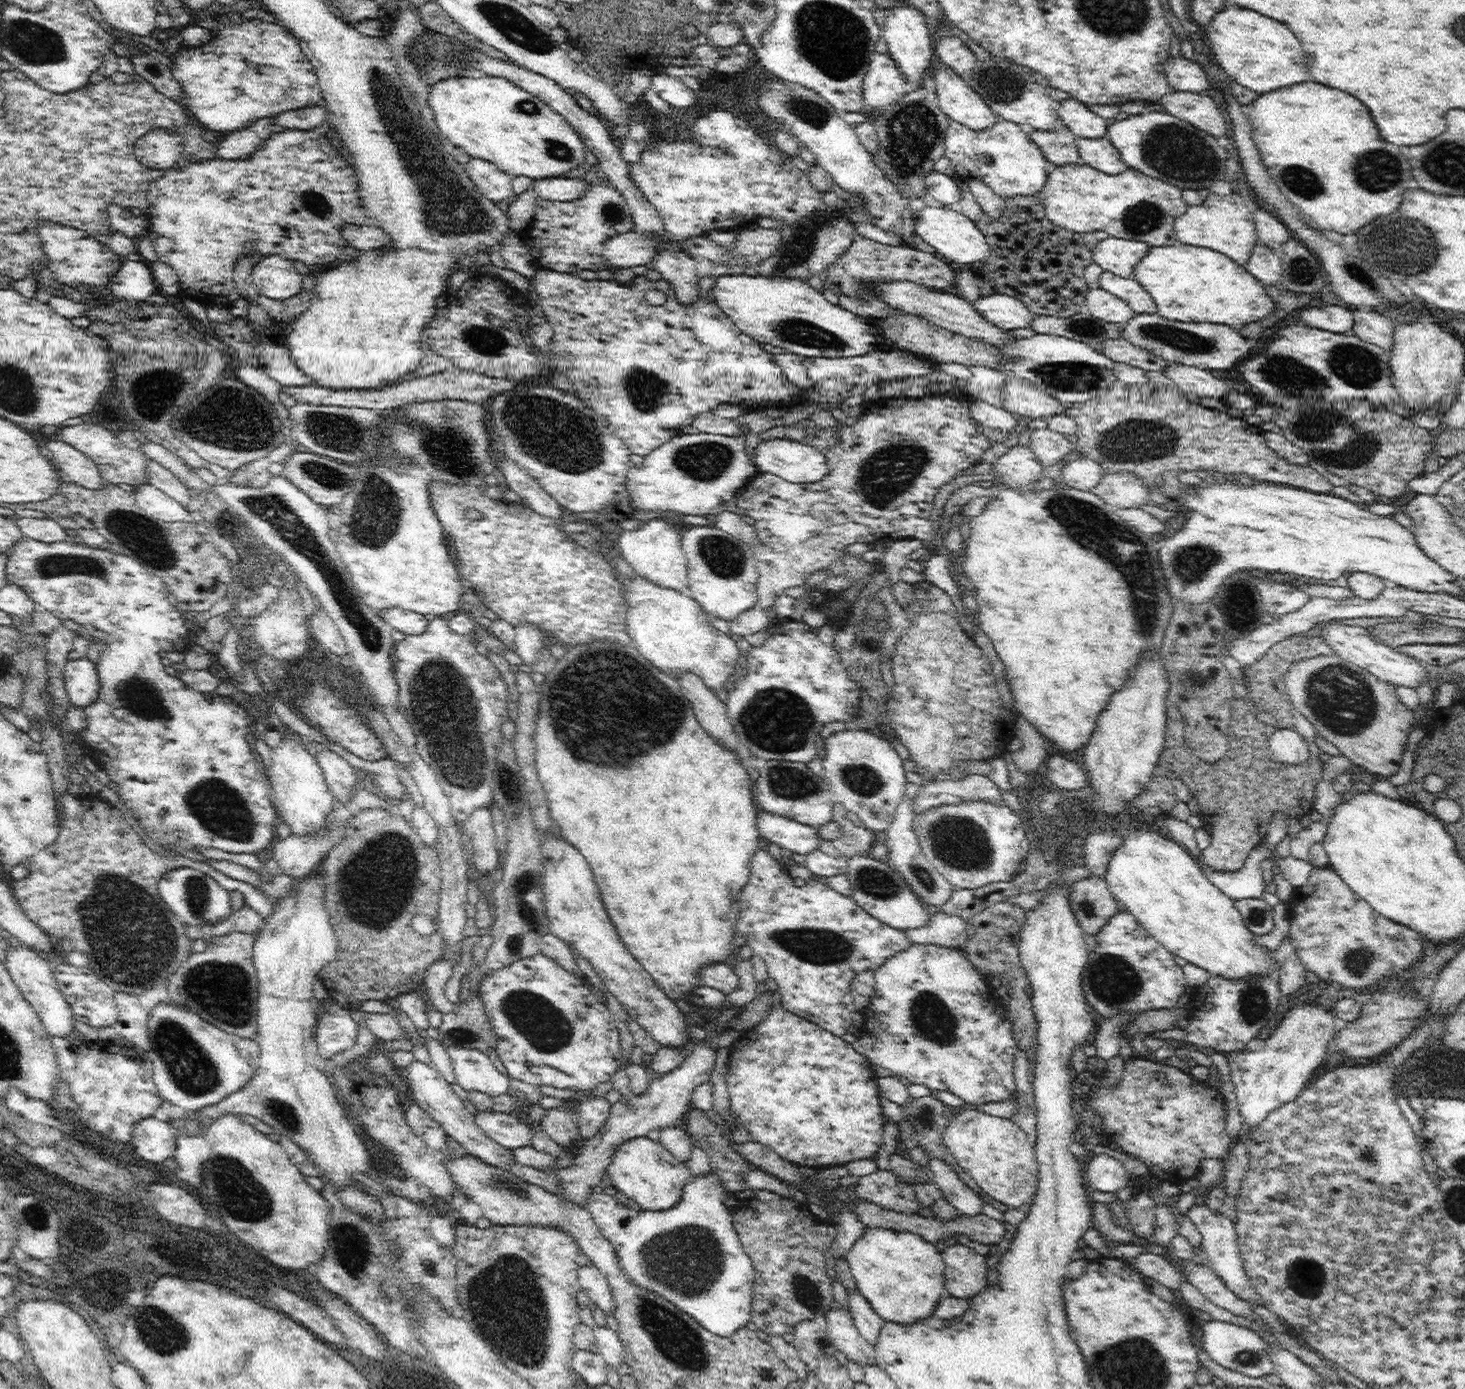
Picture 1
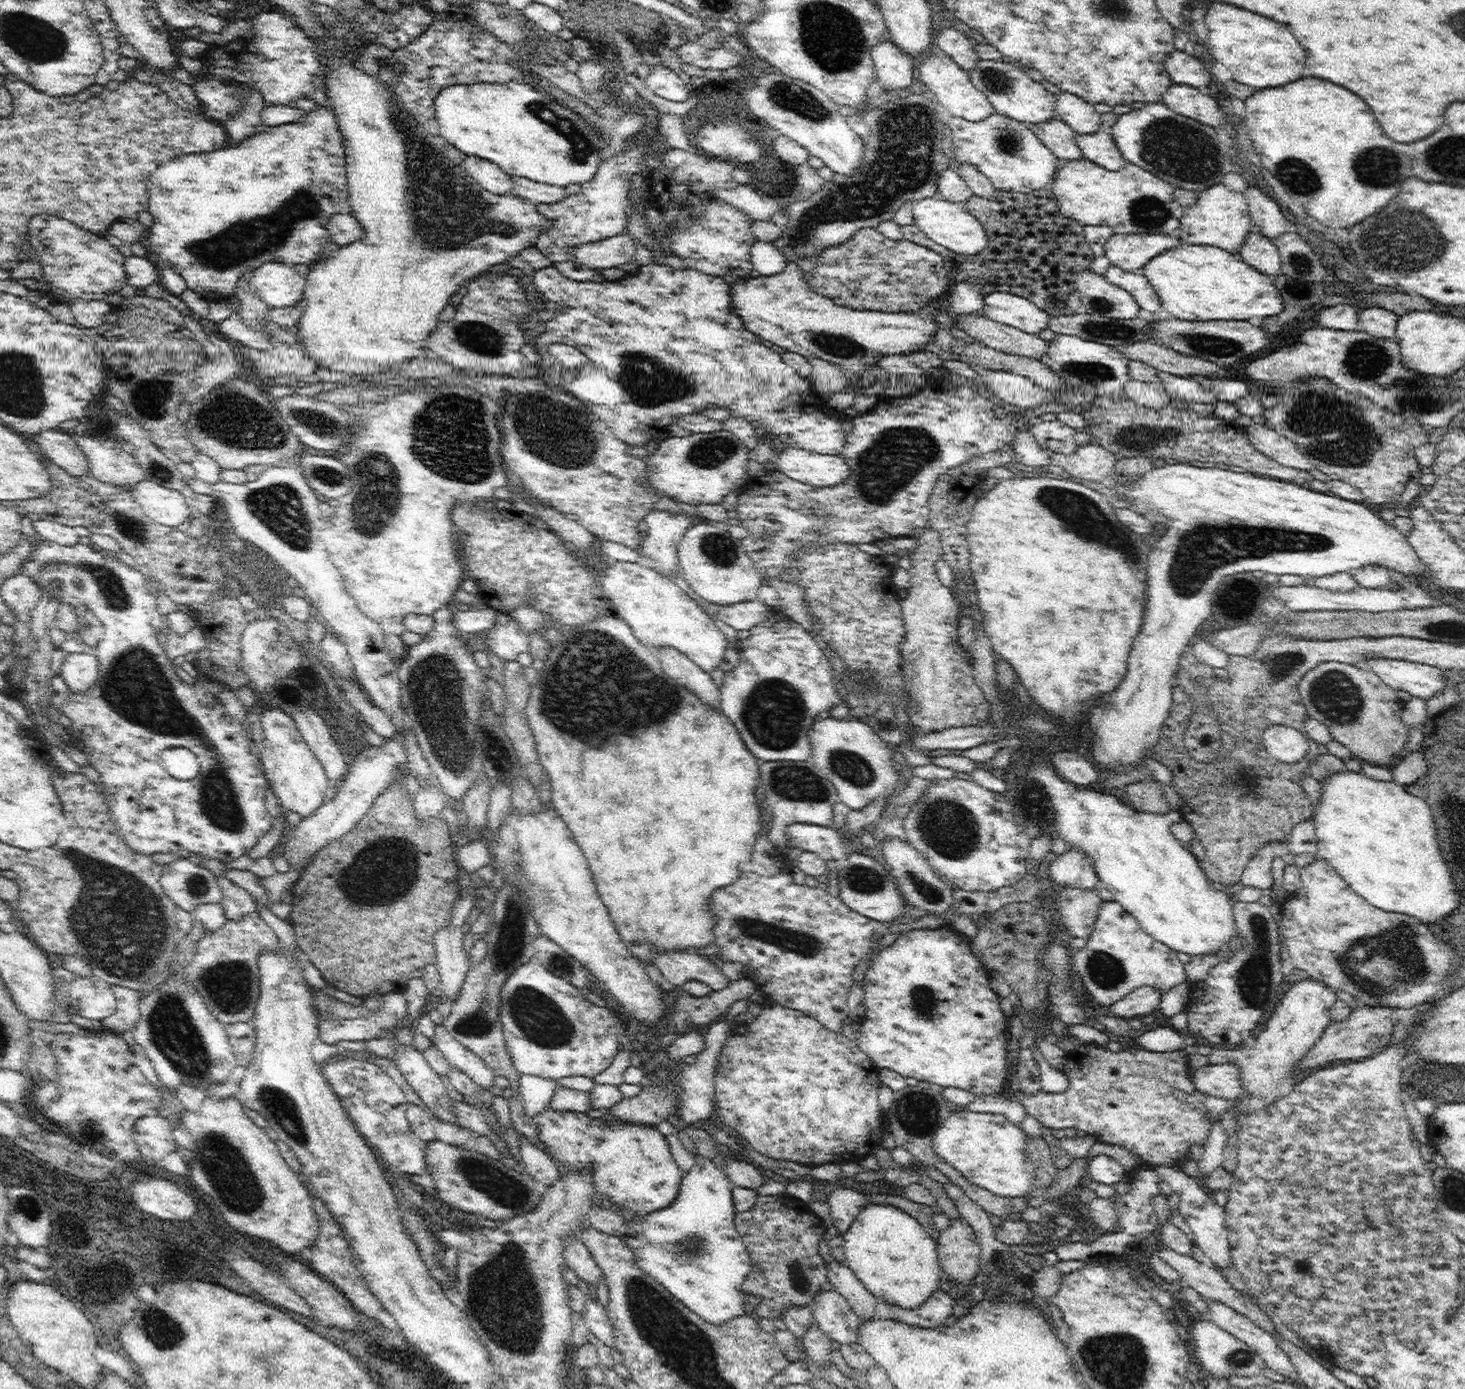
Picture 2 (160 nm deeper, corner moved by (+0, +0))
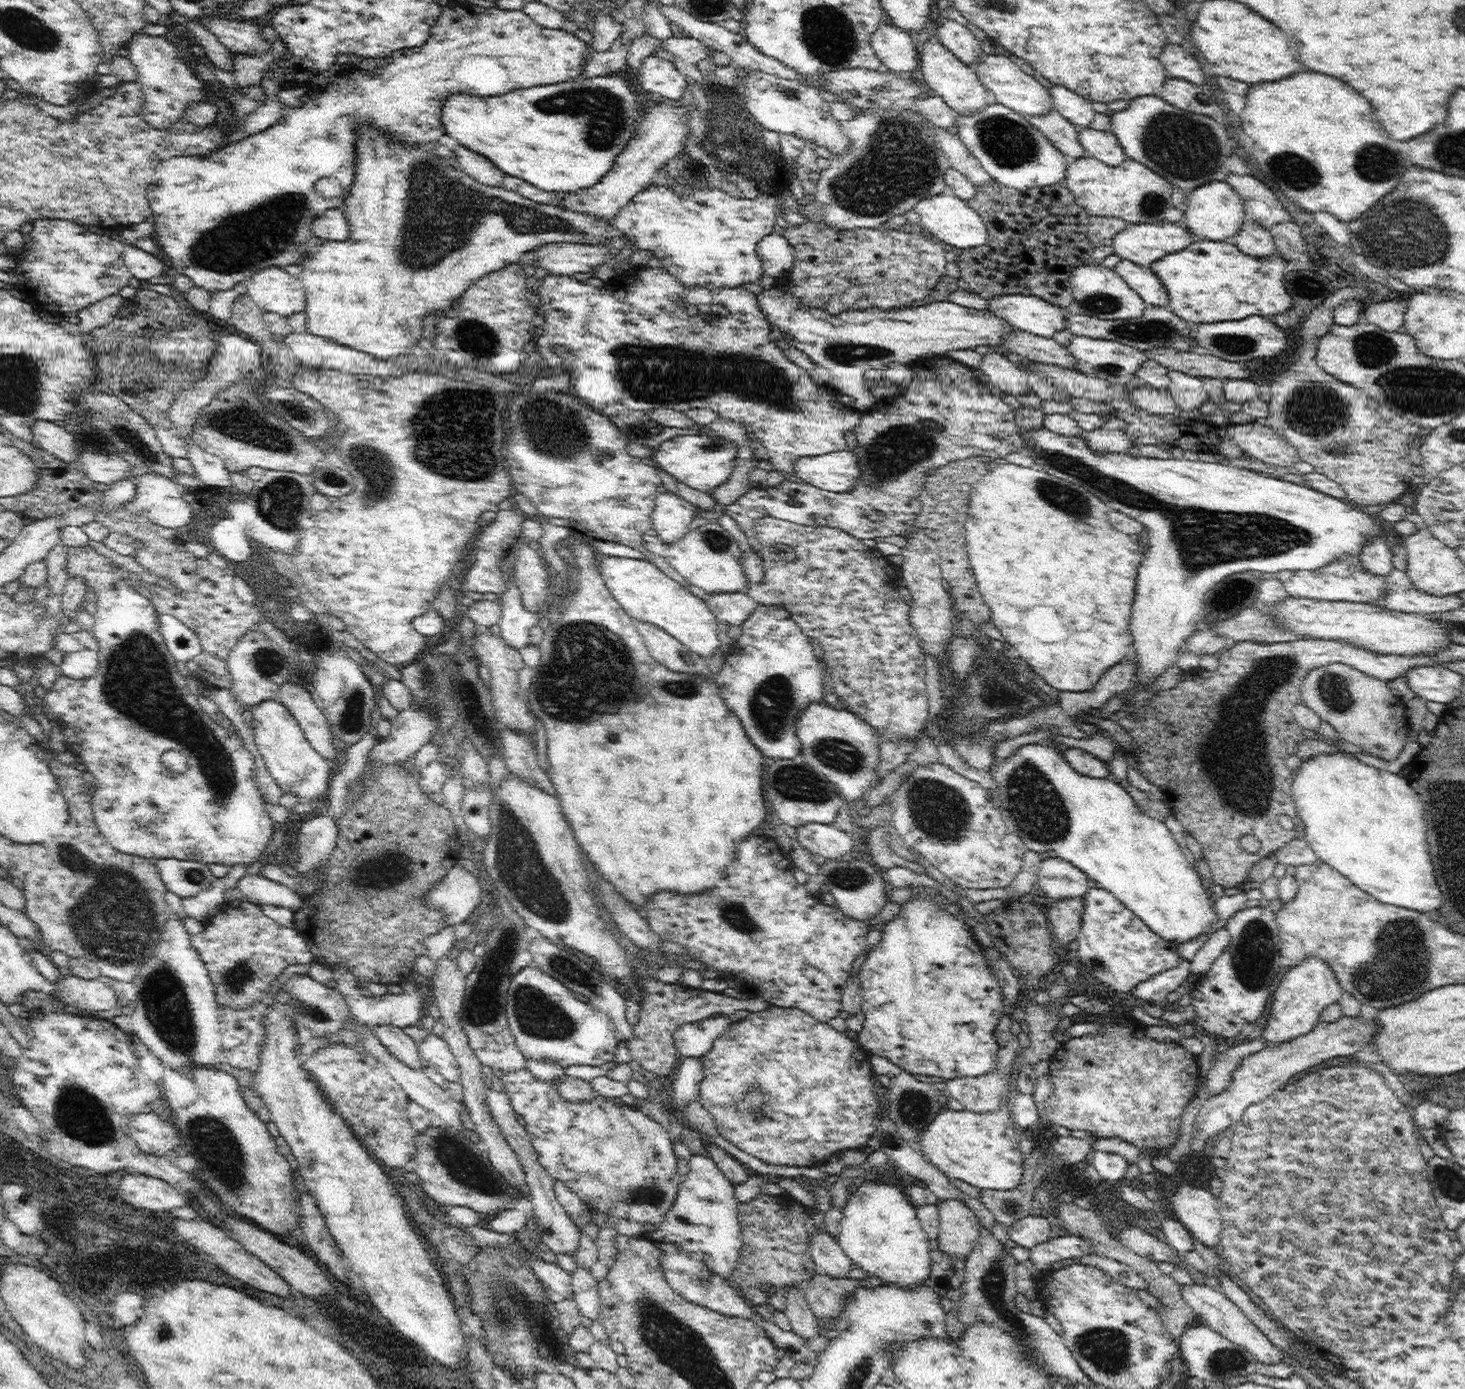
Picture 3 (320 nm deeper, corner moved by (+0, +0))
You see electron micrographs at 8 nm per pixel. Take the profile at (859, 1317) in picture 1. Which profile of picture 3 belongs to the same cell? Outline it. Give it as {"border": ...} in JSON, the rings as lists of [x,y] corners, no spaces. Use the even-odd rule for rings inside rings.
{"border":[[[826,1230],[824,1233],[818,1231],[813,1236],[811,1255],[816,1263],[818,1275],[830,1276],[832,1279],[852,1278],[855,1264]]]}

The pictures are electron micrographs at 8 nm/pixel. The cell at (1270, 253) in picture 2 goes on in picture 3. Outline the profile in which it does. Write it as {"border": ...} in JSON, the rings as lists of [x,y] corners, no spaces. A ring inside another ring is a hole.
{"border":[[[1247,218],[1239,233],[1232,238],[1240,252],[1254,259],[1269,259],[1277,256],[1277,246],[1271,231]]]}

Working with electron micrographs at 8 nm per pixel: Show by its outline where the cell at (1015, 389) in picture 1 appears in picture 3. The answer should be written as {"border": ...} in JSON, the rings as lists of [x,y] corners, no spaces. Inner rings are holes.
{"border":[[[988,353],[978,367],[992,391],[998,395],[1024,396],[1032,390],[1028,386],[1028,374],[1016,367],[1000,353]]]}

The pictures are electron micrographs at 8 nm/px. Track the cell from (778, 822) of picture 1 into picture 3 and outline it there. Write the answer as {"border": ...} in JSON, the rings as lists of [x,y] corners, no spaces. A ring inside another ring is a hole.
{"border":[[[810,822],[797,827],[796,844],[826,860],[838,859],[856,852],[855,836],[835,828],[834,825]]]}

